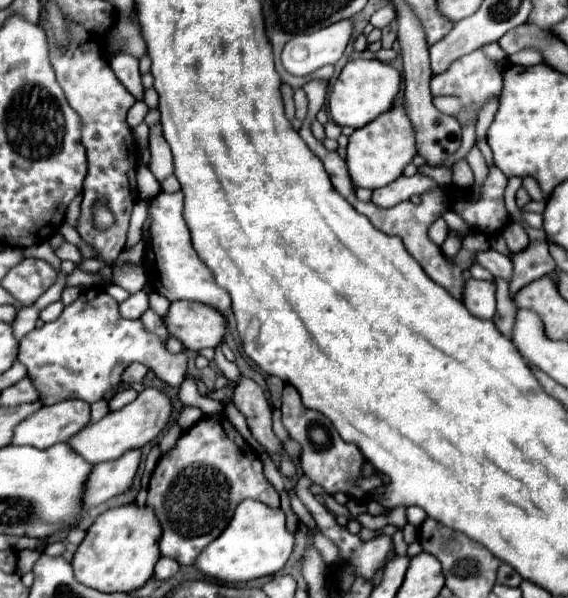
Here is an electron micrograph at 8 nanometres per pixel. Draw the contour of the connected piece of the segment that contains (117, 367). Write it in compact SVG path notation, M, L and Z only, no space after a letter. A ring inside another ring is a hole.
M86 289L82 293L56 321L44 323L20 341L18 361L28 369L42 405L66 399L82 399L86 403L104 399L104 393L121 382L121 376L115 374L123 372L123 359L144 363L166 385L176 387L184 381L186 351L170 353L158 335L144 329L140 319L124 319L118 313L118 303L104 289Z

